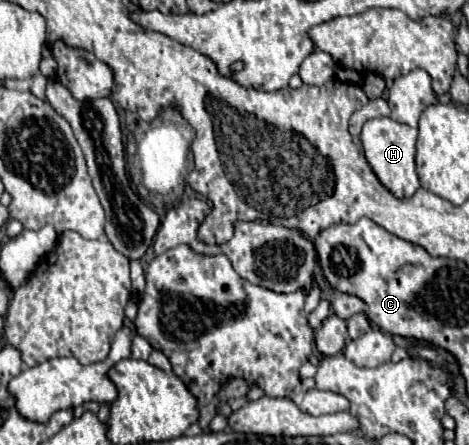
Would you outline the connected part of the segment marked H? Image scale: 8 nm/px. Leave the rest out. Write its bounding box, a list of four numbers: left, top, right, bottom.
[360,118,420,200]

